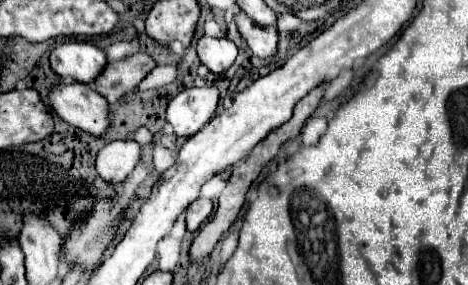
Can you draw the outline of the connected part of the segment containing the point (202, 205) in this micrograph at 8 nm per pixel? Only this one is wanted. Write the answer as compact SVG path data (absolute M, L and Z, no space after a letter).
M197 198L187 210L185 210L185 220L187 220L187 230L195 232L213 212L213 202L207 198Z

